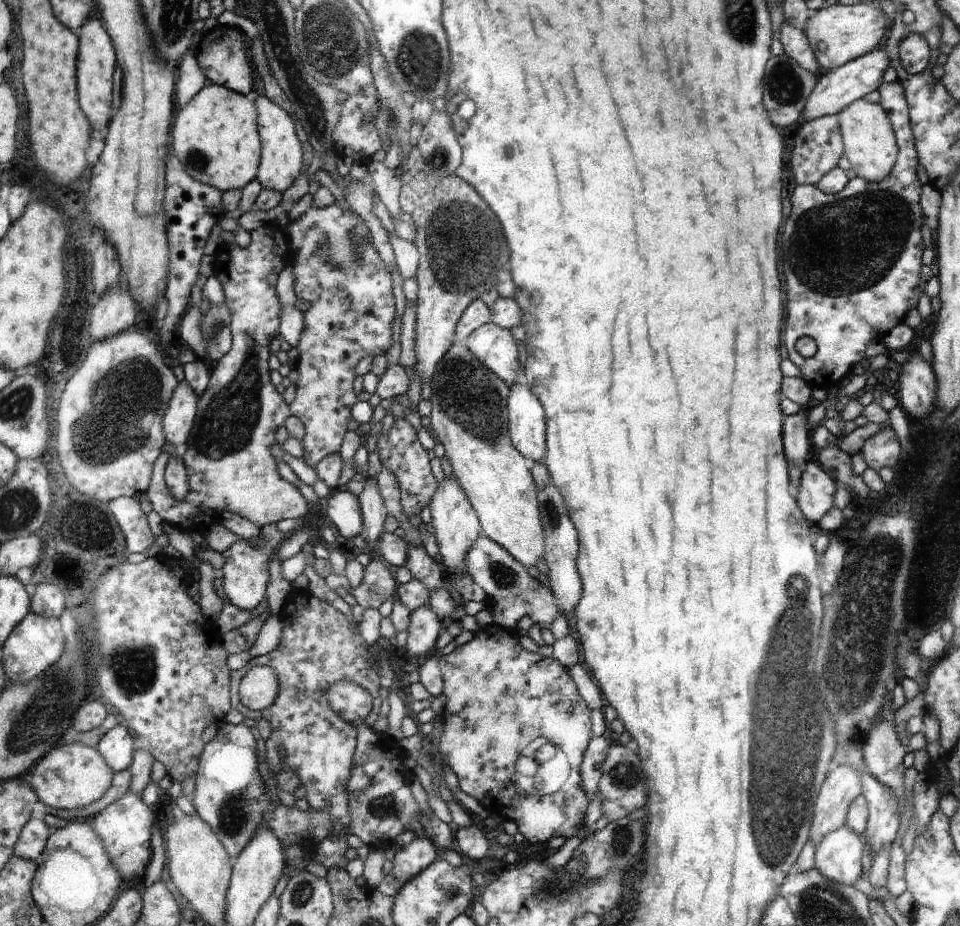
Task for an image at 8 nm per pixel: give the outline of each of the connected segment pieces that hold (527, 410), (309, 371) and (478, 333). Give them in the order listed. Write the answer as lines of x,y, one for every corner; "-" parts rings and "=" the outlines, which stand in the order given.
523,383
510,388
510,436
522,456
541,462
546,455
544,446
544,410
538,398
=
340,204
318,208
310,206
301,218
291,220
284,229
287,241
297,248
298,257
293,263
294,290
296,297
308,301
310,308
303,312
304,330
298,344
298,363
296,370
300,375
295,398
290,404
294,416
305,424
305,439
302,460
312,469
328,456
337,454
346,435
346,424
350,420
350,408
358,400
352,390
352,370
364,356
384,355
394,344
393,324
396,317
393,281
390,268
378,256
374,248
369,226
351,210
344,210
=
487,323
472,332
464,341
472,356
476,356
476,360
505,384
512,384
516,380
516,372
520,368
516,342
510,332
510,329

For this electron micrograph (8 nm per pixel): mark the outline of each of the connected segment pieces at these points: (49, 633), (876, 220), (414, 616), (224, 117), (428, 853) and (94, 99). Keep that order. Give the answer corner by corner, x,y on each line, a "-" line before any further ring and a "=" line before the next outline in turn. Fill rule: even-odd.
30,612
29,616
18,626
3,648
4,665
11,682
32,682
44,672
49,671
58,660
62,659
64,636
62,636
62,620
57,617
42,616
38,612
=
894,81
892,83
883,82
878,88
880,92
879,104
885,109
892,122
894,132
896,133
897,145
900,151
898,152
897,163
894,164
893,171
889,176
880,182
870,182
870,180
863,180
856,177
849,181
849,184
840,192
835,194
825,194
814,185
798,185
792,192
792,212
786,218
786,228
782,228
782,262
784,262
784,284
786,284
786,352
790,354
788,358
794,362
794,366
800,370
802,374
801,379
806,380
811,387
825,389
827,392
838,386
838,382
842,378
847,378
850,366
862,362
864,358
864,350
866,344
874,338
880,338
886,334
886,330
895,328
904,322
908,310
916,309
918,298
922,296
922,288
918,288
920,284
920,268
922,268
922,212
920,212
920,180
916,174
916,166
918,166
918,154
916,154
916,141
912,136
913,126
909,119
909,104
905,98
905,88
900,82
-
803,336
812,338
816,342
816,354
810,358
801,357
796,350
796,342
=
429,604
411,612
408,626
408,643
401,654
424,656
435,649
436,640
445,628
442,621
432,612
=
210,84
178,112
173,129
174,156
188,176
222,193
242,191
257,179
261,149
257,108
246,95
=
428,837
414,838
408,846
398,848
393,859
394,869
380,882
377,890
384,896
394,897
396,892
422,870
426,870
439,858
=
94,17
79,30
81,37
82,56
78,54
78,96
82,96
82,112
86,112
86,116
90,116
90,120
94,120
94,124
102,126
106,122
108,116
108,108
112,108
110,104
110,96
112,96
112,76
117,69
117,52
113,46
113,40
105,24
101,18

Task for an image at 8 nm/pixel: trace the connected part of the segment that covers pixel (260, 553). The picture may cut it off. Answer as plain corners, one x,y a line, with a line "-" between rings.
270,524
261,528
257,536
262,540
260,546
254,546
250,544
250,541
239,537
228,550
222,552
226,561
219,575
224,582
226,599
241,610
252,610
264,600
264,590
266,590
266,584
268,584
270,554
274,554
274,550
280,550
280,546
284,544
284,536
288,536
288,534
282,534
278,530
278,524

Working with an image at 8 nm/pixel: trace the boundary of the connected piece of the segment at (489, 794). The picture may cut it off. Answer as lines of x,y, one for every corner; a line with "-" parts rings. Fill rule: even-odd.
494,623
479,628
473,635
474,638
472,638
470,642
456,646
456,649
446,656
438,656
438,660
440,660
438,666
440,666
440,672
444,682
442,694
446,697
446,706
444,706
441,715
444,732
442,732
440,744
438,744
438,752
442,754
442,760
444,760
446,766
449,766
456,774
458,782
460,782
459,787
463,792
475,798
490,815
498,816
502,821
514,821
518,825
518,832
522,833
525,840
530,841
532,844
541,842
548,843
551,839
560,836
566,840
568,837
578,836
578,834
588,835
589,827
586,826
586,809
590,804
590,800
589,797
586,796
582,776
578,774
578,772
580,772
578,766
580,766
582,756
585,756
584,752
588,750
589,744
594,738
592,734
591,711
588,709
582,696
578,693
576,682
569,675
568,668
562,666
560,662
553,658
542,658
540,654
530,654
530,652
526,652
526,650
518,644
518,638
516,638
516,636
512,636
512,634
506,636
506,630
501,628
501,626
494,626
-
538,736
544,736
546,740
554,742
564,754
568,754
568,758
570,758
570,762
572,762
572,776
570,776
570,780
566,780
566,782
562,784
560,792
556,792
556,794
552,794
552,796
532,796
532,794
528,796
528,794
524,794
524,792
518,788
518,784
514,782
514,774
516,774
516,760
514,760
514,756
520,756
520,744
530,744
530,742
536,740

